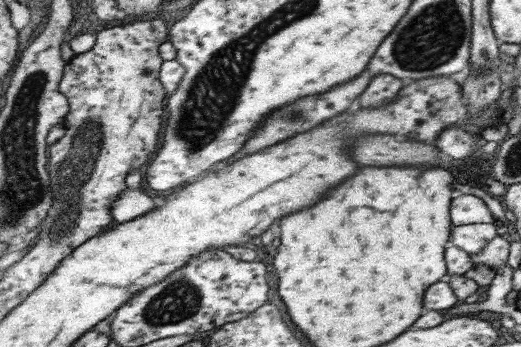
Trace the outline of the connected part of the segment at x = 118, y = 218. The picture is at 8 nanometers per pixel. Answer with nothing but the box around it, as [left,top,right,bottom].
[114,188,163,223]

